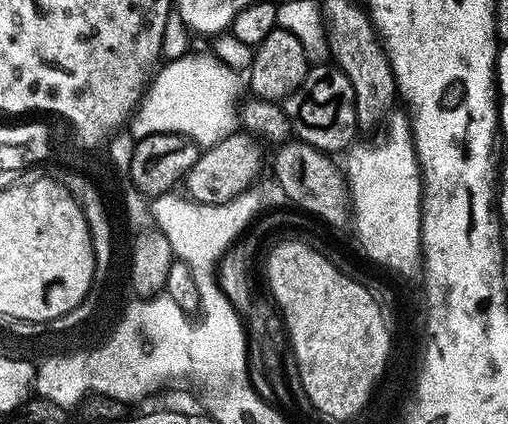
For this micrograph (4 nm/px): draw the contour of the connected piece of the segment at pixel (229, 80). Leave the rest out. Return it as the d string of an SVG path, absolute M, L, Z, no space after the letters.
M205 52L180 56L156 74L157 72L128 122L128 131L136 140L156 134L182 134L189 141L197 143L200 148L207 148L237 131L240 112L236 102L238 96L245 95L248 88L248 80L243 73L232 70L212 53Z

